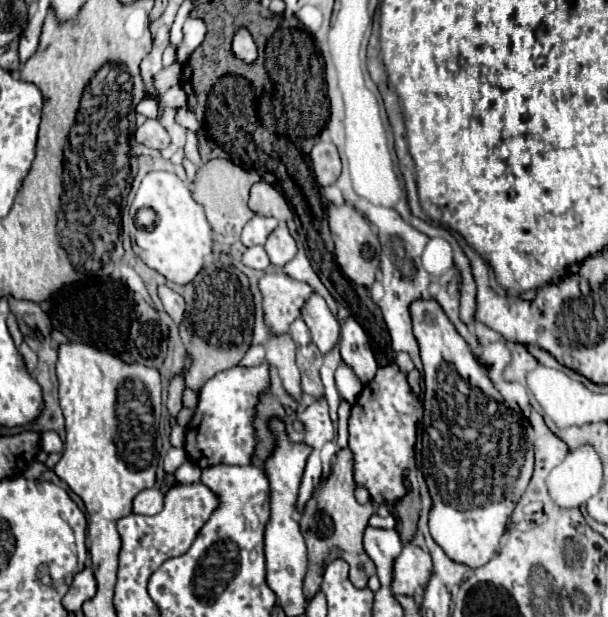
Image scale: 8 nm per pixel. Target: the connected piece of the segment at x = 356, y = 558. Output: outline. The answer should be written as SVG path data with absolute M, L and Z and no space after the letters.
M344 448L338 452L332 474L314 492L300 520L300 528L308 546L308 572L304 578L304 594L308 600L316 596L316 592L320 590L324 568L336 558L348 562L350 582L356 588L366 588L368 578L376 574L376 566L372 564L370 556L362 548L362 536L370 516L378 512L380 504L372 504L372 500L368 504L358 504L354 490L356 490L356 482L352 480L352 452L350 448Z

